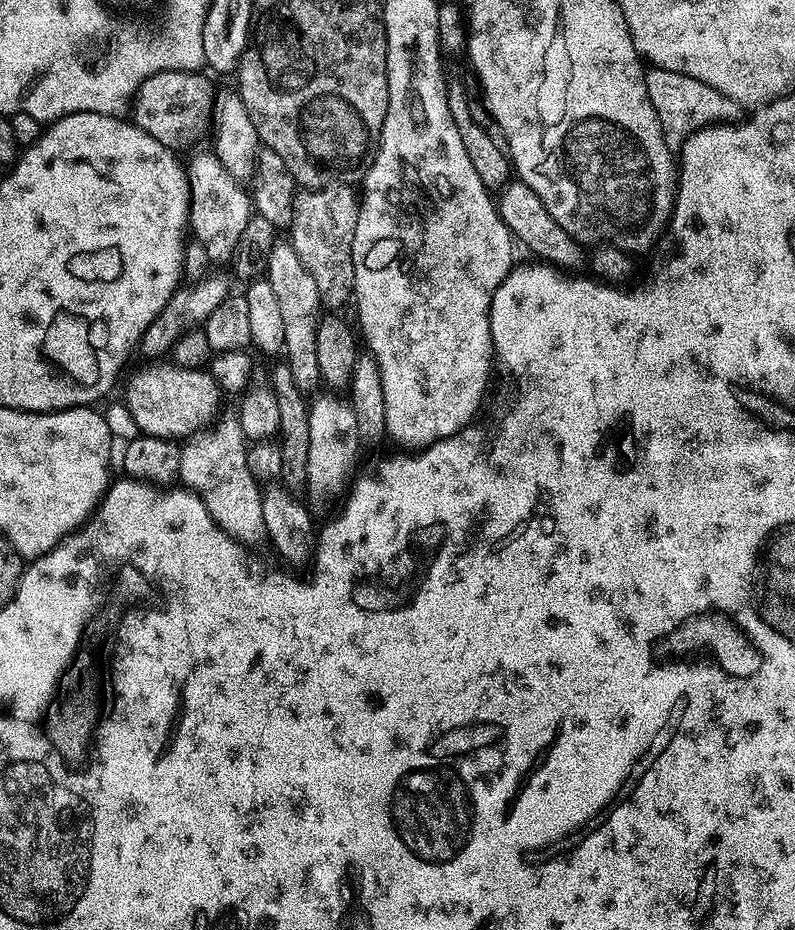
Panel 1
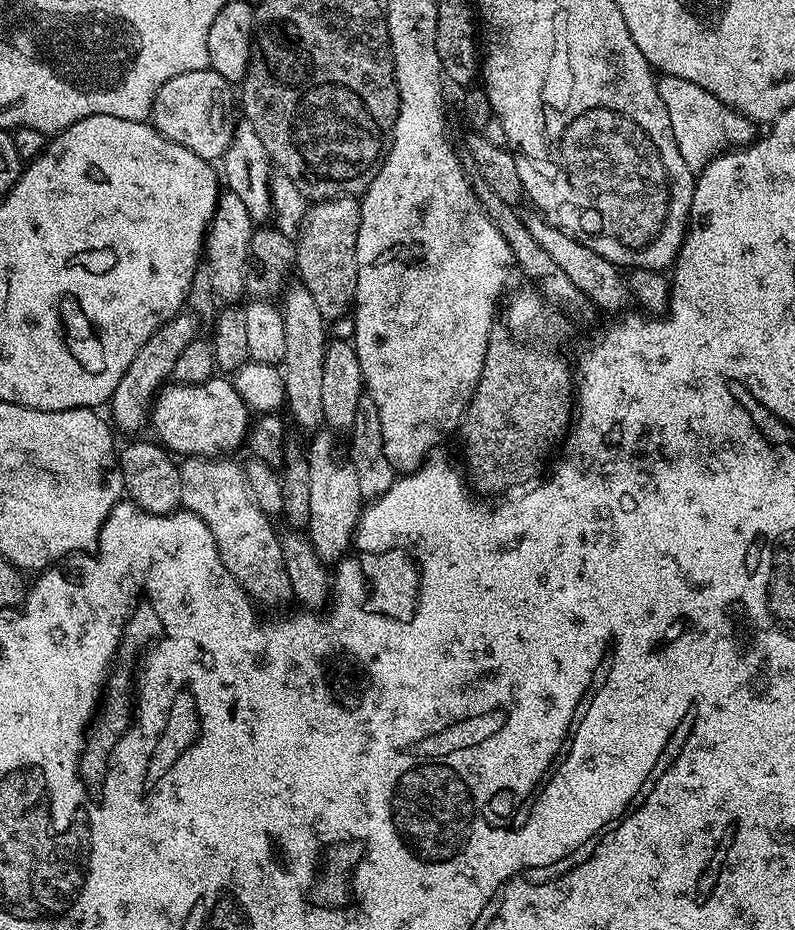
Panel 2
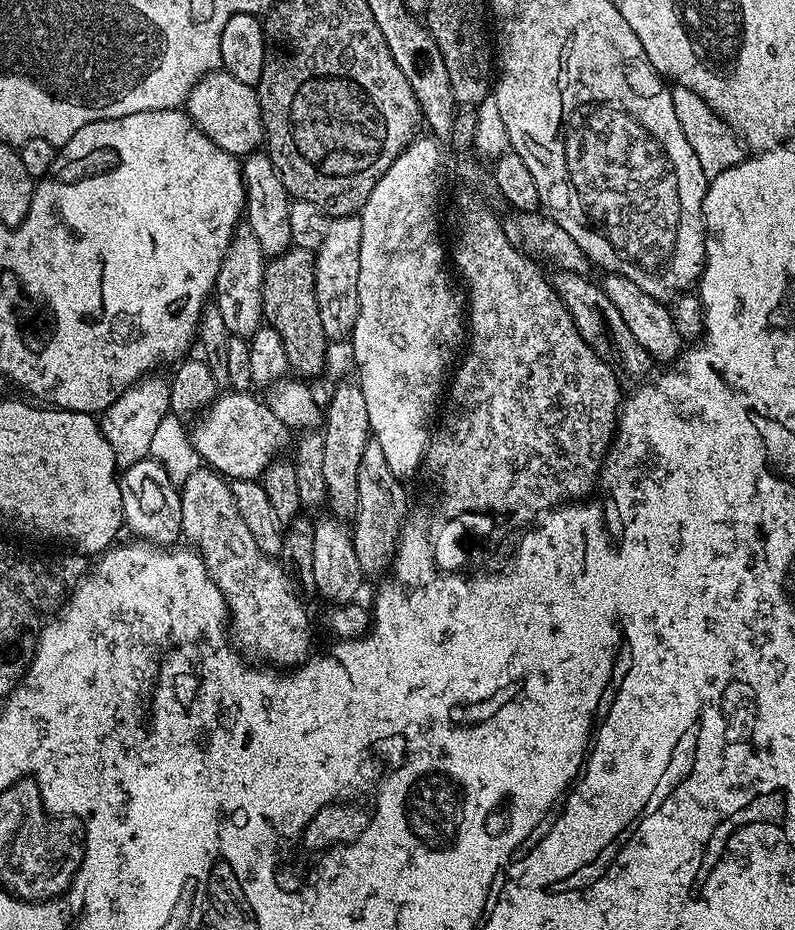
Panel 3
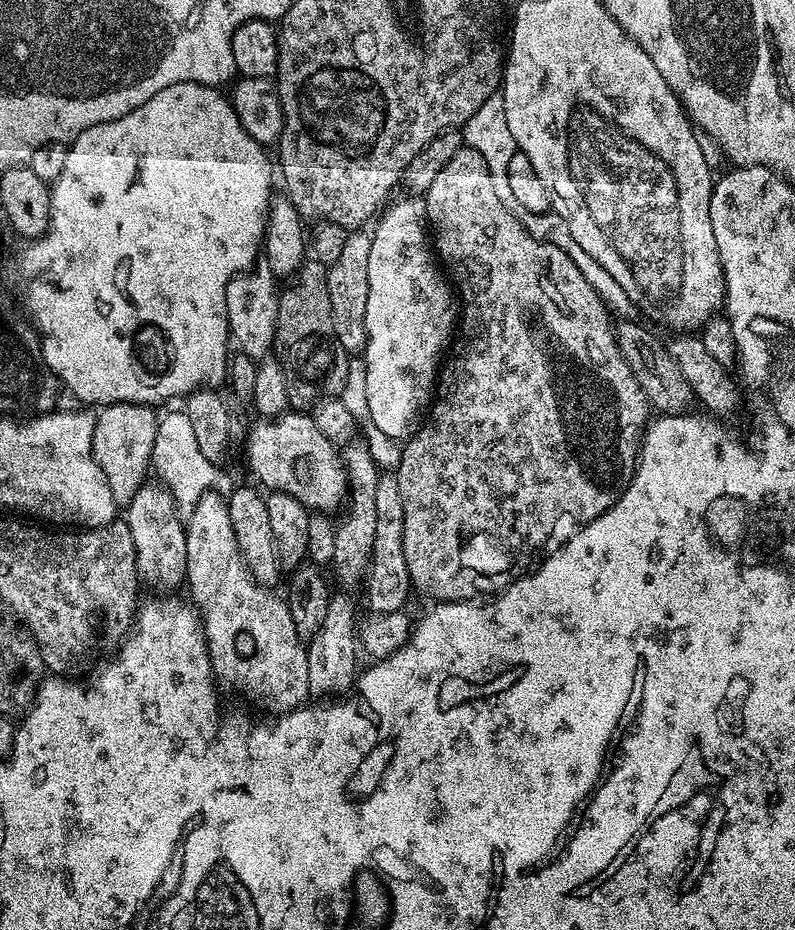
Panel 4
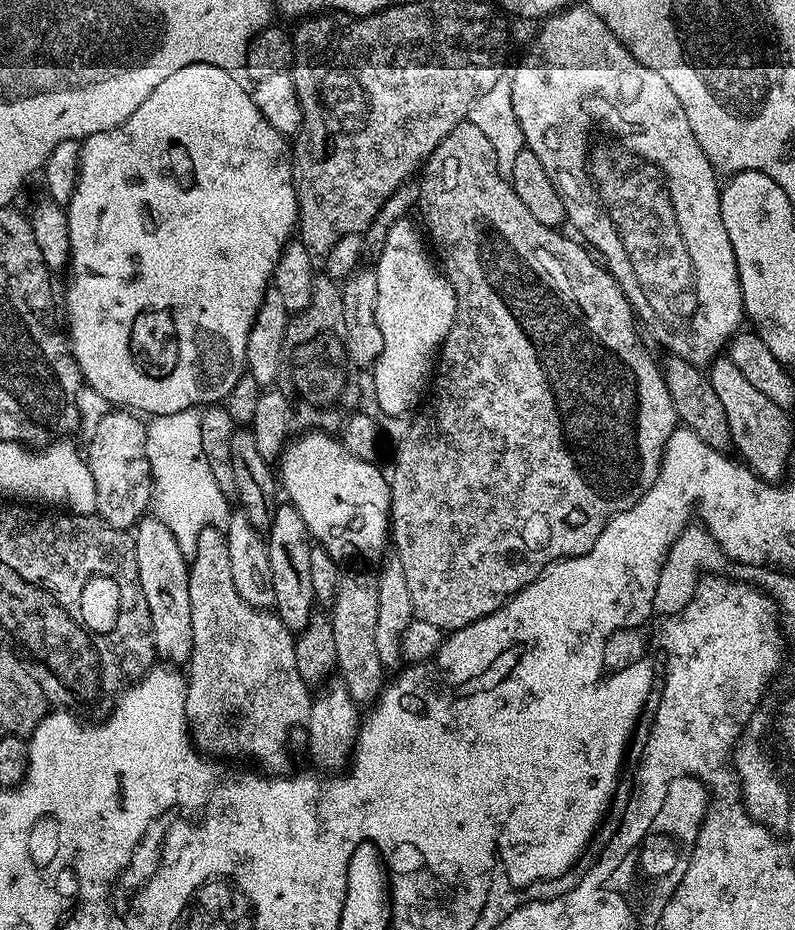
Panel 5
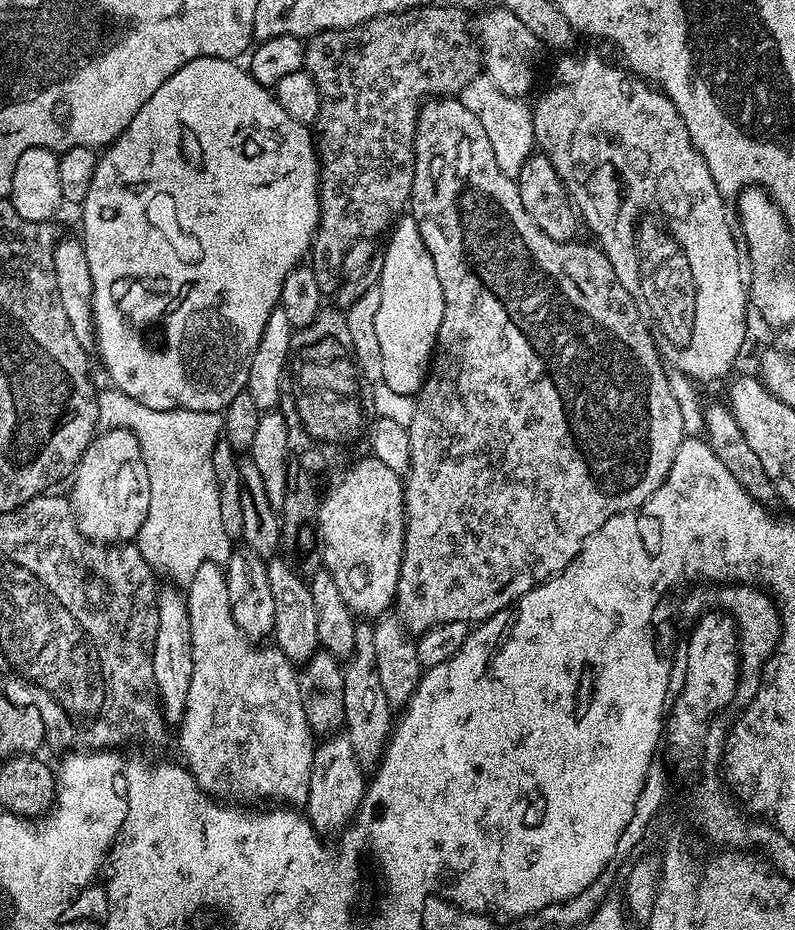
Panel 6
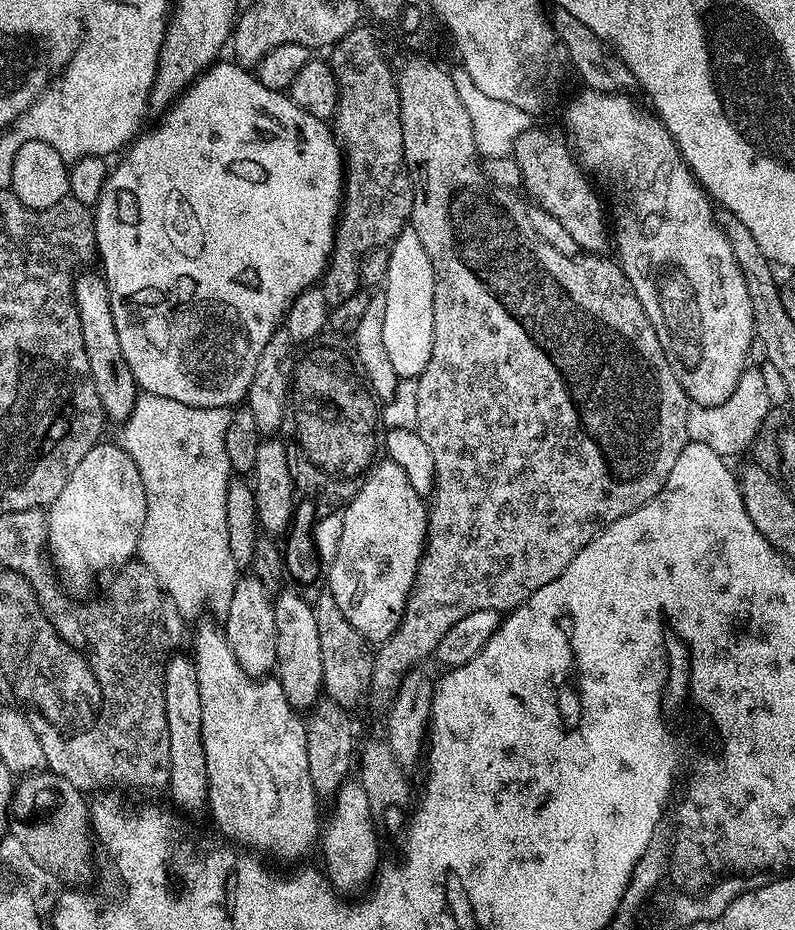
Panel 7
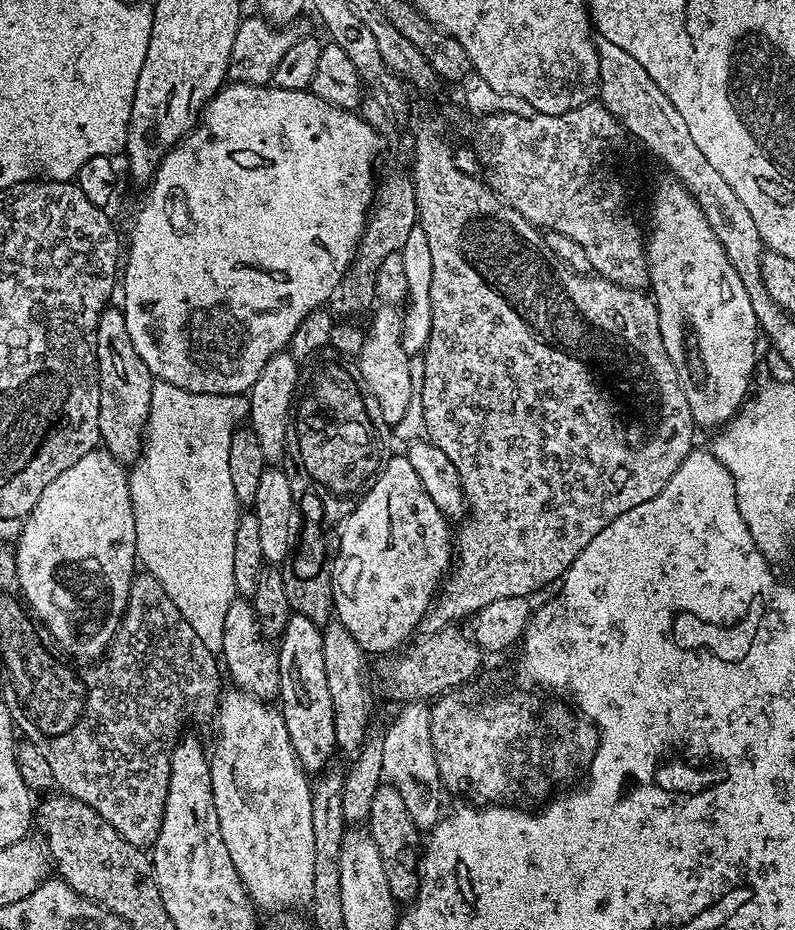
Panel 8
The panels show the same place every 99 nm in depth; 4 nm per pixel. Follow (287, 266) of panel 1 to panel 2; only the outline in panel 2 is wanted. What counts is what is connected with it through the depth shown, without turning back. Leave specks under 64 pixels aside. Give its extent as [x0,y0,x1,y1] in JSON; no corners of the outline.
[282,283,330,430]

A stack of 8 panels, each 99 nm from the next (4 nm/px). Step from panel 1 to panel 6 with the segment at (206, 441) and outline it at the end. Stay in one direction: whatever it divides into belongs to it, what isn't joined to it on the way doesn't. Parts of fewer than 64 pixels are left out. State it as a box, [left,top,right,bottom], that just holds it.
[178,564,316,806]

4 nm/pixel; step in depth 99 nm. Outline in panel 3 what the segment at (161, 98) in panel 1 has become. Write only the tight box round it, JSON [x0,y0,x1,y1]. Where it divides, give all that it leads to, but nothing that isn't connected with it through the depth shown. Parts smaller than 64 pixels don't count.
[186,70,265,158]

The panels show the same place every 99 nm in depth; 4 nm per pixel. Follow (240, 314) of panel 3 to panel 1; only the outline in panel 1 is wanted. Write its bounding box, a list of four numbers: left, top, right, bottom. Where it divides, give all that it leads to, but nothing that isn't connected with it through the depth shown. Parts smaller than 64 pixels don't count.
[186,151,254,261]

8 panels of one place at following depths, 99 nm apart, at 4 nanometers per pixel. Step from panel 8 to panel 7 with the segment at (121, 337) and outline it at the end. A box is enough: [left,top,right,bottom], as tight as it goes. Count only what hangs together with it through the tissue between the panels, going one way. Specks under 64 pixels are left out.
[72,270,138,422]

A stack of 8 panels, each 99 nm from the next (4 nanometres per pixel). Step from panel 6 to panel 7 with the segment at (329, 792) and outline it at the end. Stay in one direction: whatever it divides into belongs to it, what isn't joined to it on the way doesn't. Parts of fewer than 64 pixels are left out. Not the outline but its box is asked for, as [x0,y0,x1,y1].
[320,780,380,894]

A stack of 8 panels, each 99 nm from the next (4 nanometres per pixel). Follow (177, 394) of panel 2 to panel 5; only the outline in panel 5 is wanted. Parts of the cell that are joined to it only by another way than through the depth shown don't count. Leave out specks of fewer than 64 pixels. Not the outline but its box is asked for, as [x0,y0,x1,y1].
[278,432,392,562]

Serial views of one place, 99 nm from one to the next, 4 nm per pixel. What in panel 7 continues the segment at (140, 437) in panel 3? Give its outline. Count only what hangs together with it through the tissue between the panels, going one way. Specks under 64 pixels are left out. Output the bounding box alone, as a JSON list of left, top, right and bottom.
[46,443,146,597]

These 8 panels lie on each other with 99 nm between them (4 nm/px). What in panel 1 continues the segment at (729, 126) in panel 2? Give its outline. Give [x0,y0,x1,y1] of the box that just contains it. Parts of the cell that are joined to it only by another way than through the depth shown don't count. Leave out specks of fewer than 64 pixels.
[644,67,742,153]

